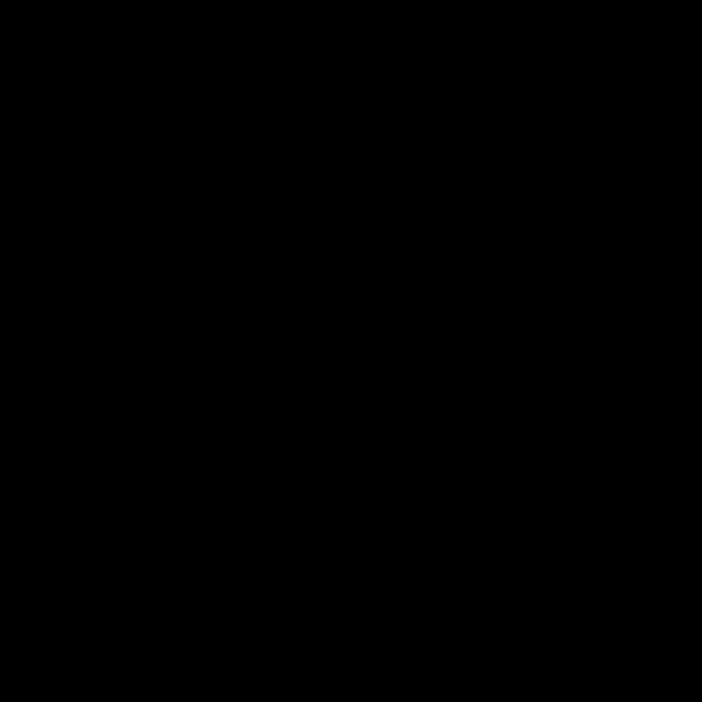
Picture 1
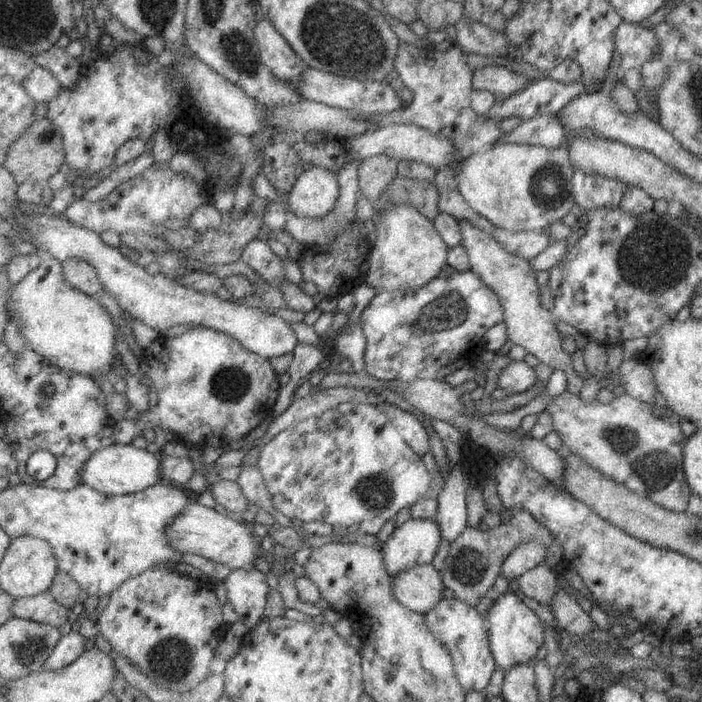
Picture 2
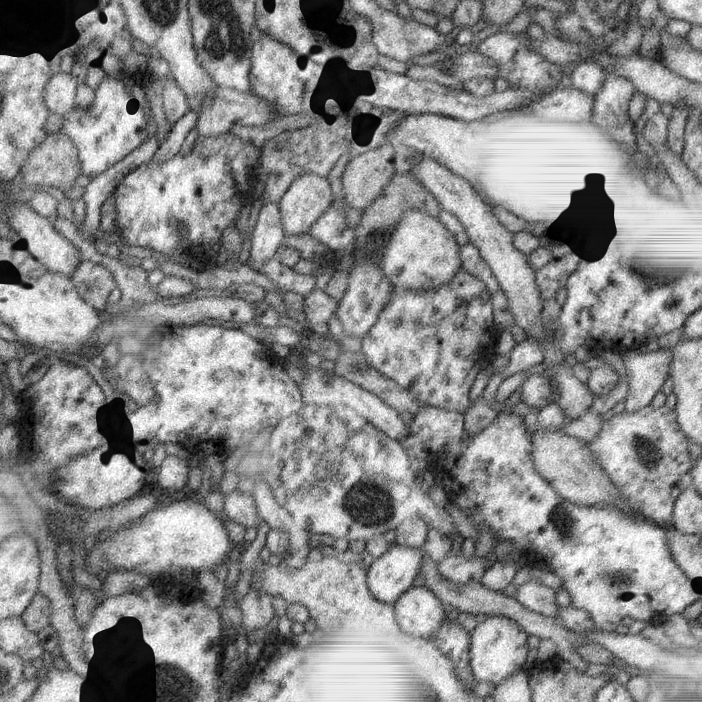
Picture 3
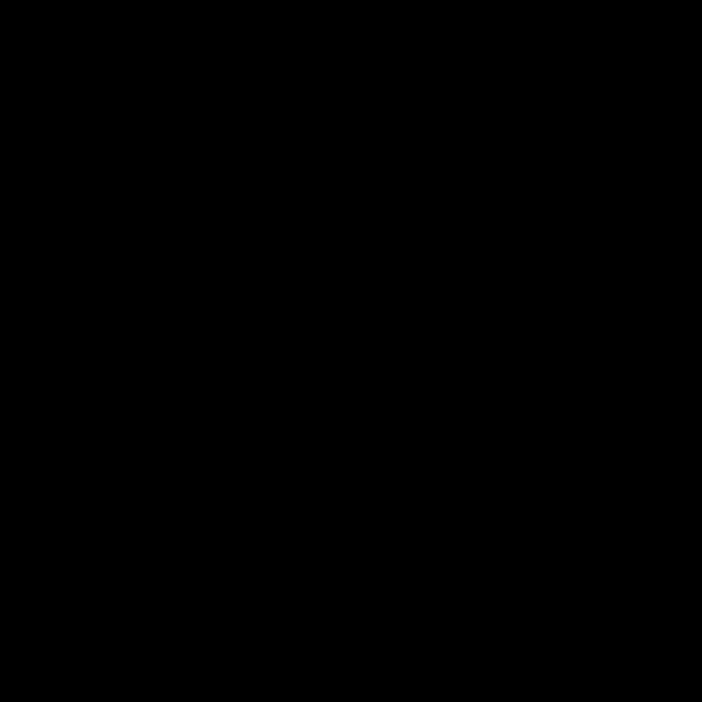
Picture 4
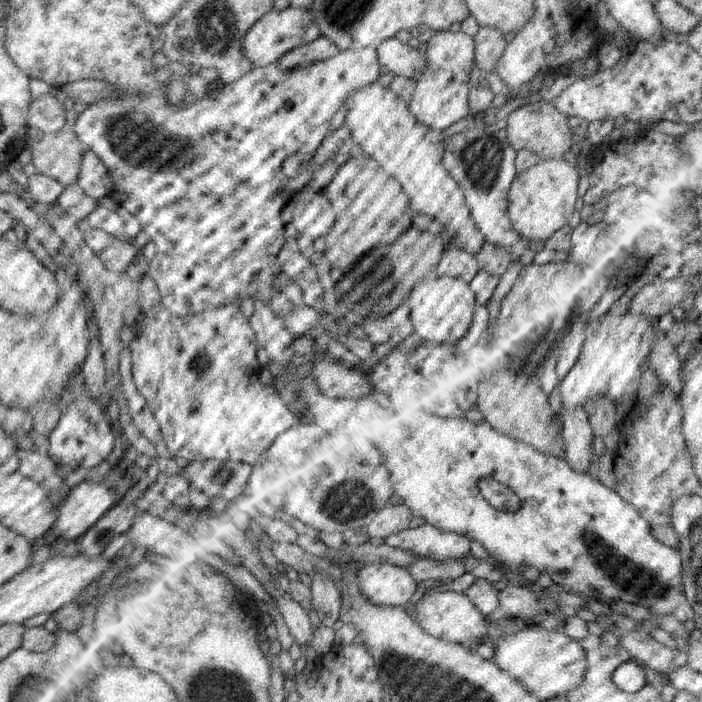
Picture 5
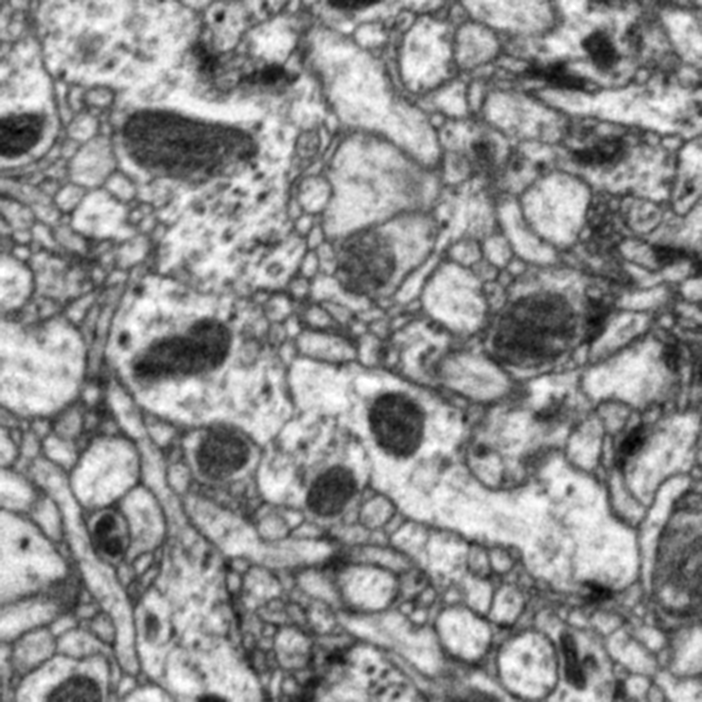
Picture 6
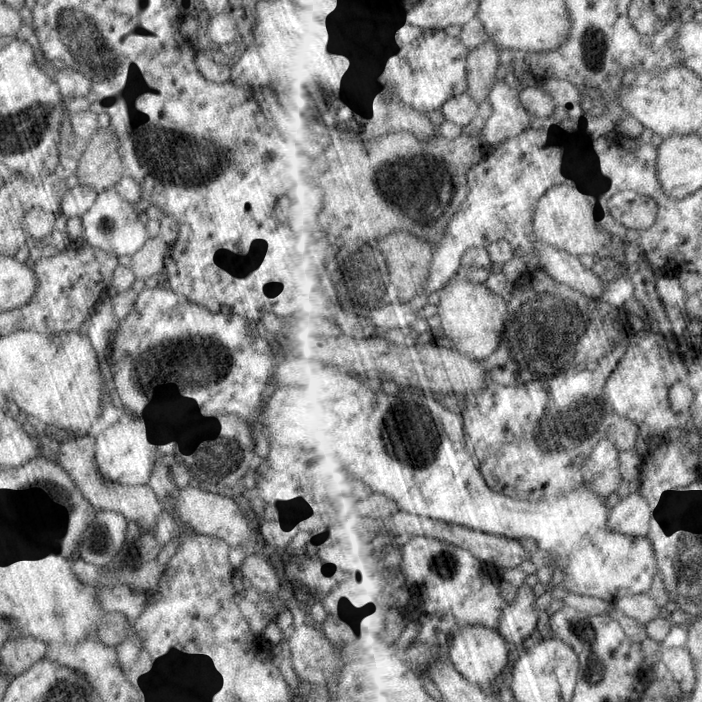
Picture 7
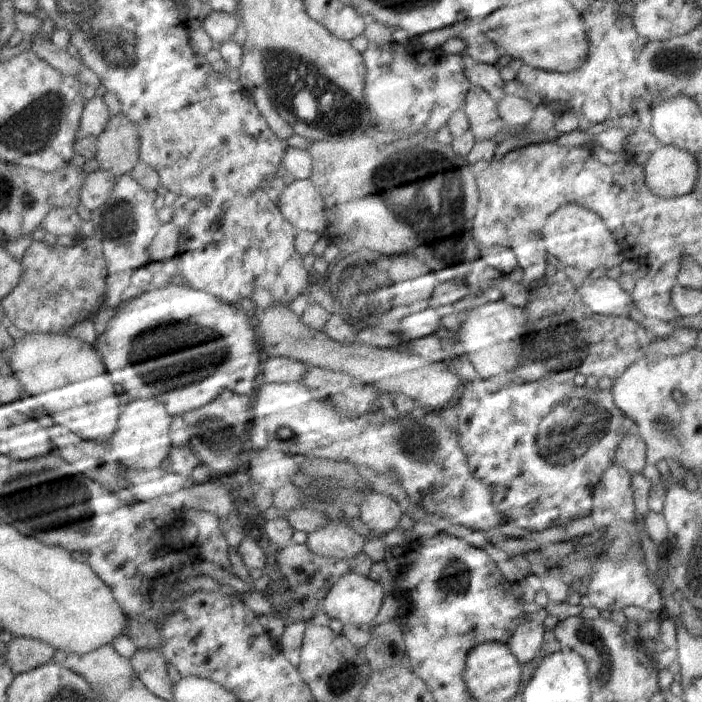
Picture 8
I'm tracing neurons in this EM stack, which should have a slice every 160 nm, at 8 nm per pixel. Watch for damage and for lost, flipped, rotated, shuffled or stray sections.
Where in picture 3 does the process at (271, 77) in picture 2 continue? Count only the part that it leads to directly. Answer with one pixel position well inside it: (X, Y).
(224, 0)

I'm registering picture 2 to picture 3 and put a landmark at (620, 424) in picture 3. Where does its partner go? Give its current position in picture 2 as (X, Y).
(622, 420)

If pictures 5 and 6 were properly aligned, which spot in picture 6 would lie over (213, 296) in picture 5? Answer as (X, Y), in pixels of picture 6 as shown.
(214, 279)

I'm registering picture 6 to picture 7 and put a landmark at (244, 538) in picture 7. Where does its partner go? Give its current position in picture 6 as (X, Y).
(244, 539)

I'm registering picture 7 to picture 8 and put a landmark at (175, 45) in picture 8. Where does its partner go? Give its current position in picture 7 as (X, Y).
(176, 51)

